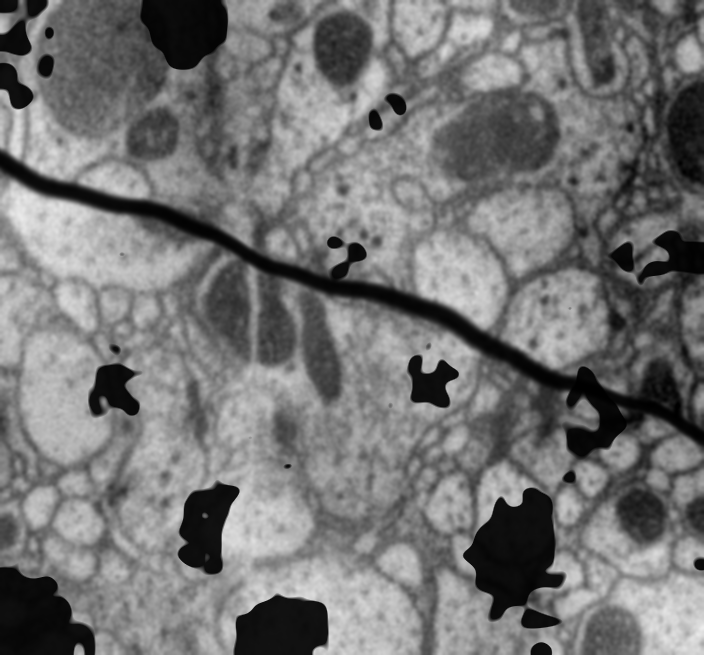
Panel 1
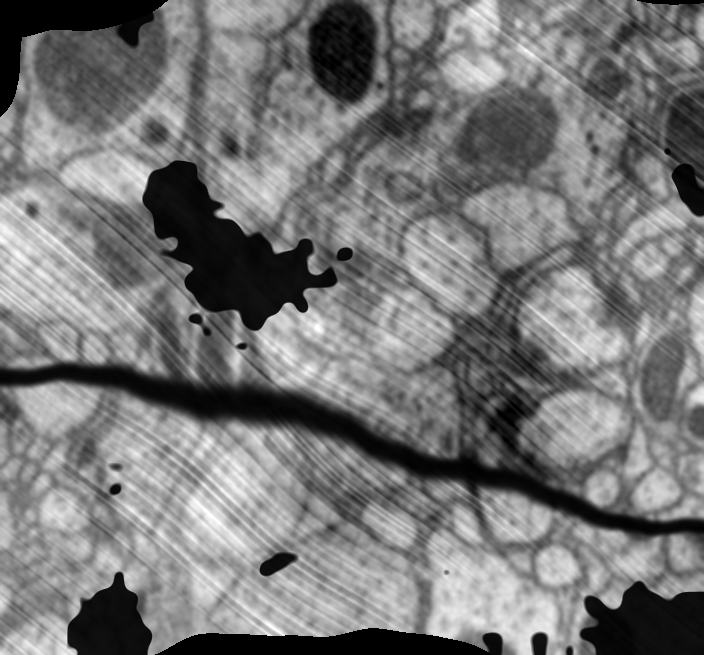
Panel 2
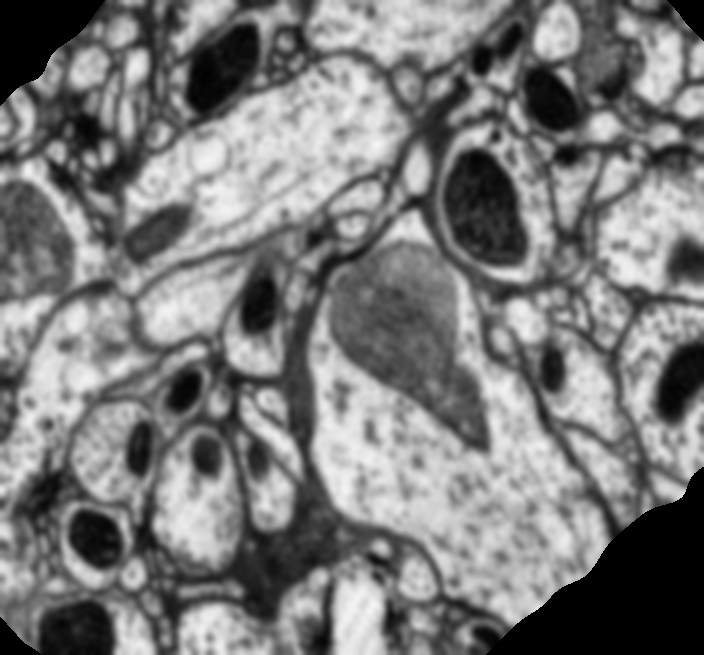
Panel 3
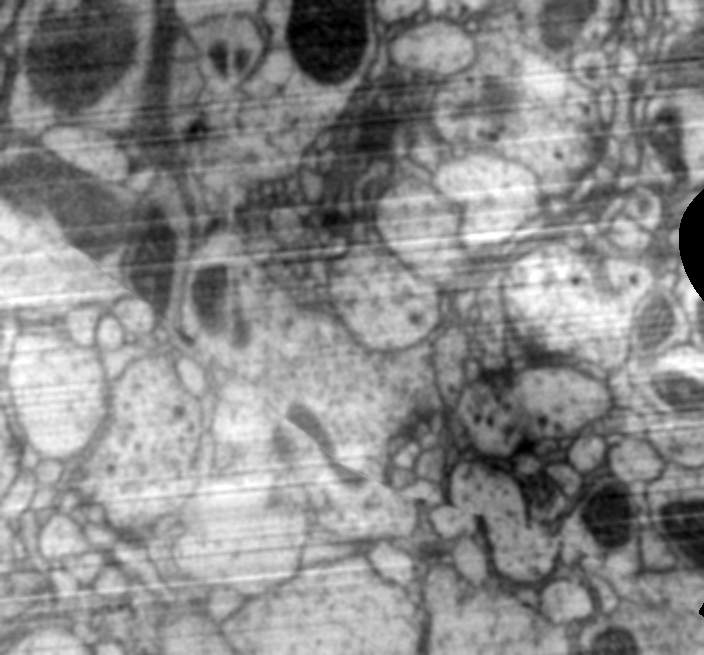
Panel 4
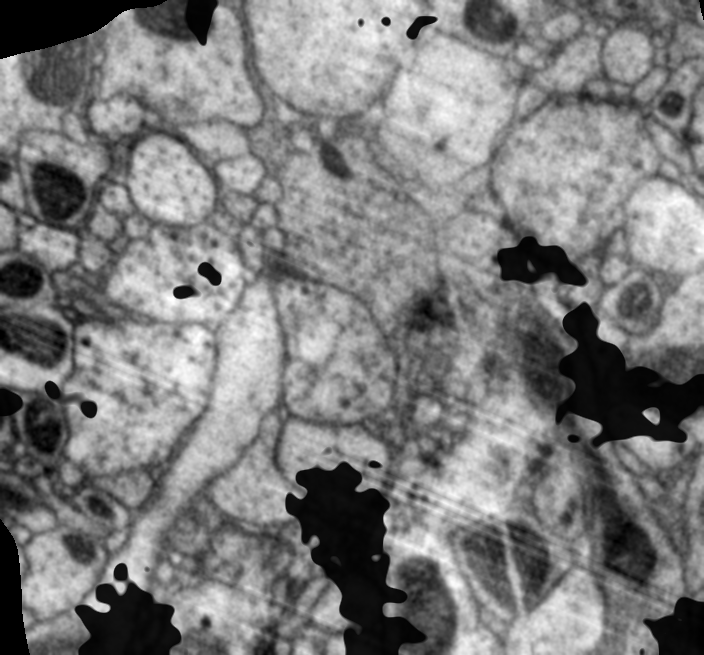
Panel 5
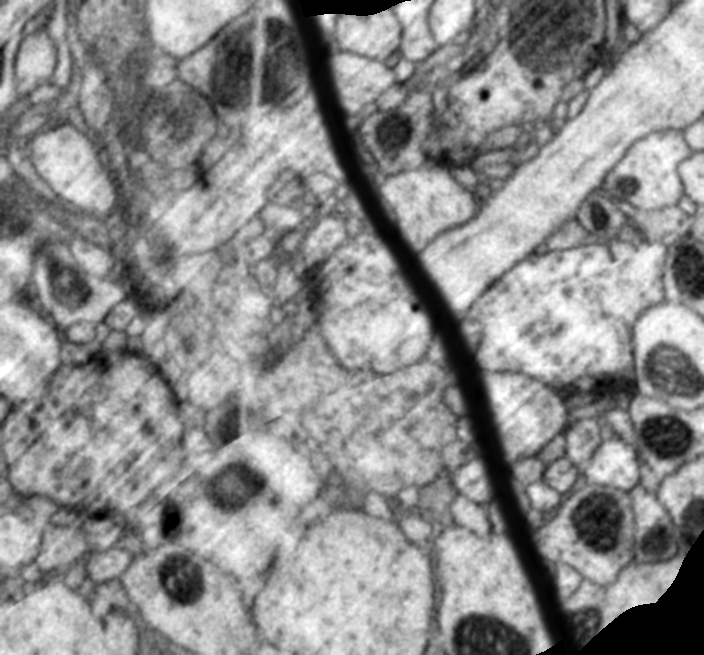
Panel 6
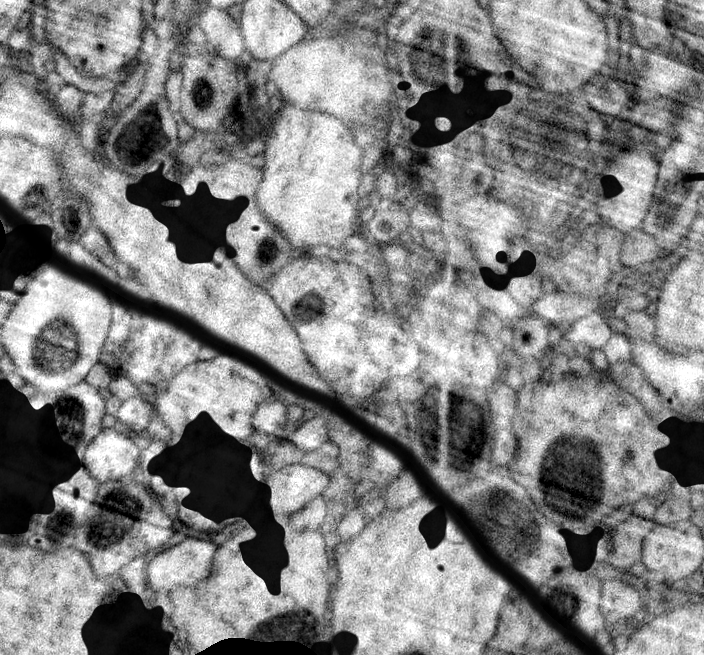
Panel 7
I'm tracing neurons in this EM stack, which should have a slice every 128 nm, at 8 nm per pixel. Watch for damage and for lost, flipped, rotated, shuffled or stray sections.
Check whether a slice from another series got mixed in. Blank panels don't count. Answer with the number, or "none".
3

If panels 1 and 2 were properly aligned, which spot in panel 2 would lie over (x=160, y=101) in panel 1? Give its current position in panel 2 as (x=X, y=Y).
(x=164, y=96)

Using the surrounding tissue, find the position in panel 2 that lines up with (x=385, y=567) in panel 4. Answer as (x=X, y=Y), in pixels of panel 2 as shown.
(x=376, y=524)

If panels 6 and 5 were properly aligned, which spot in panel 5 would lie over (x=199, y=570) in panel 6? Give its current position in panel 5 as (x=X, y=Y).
(x=480, y=35)

